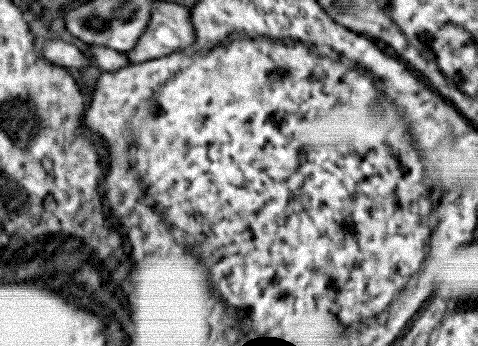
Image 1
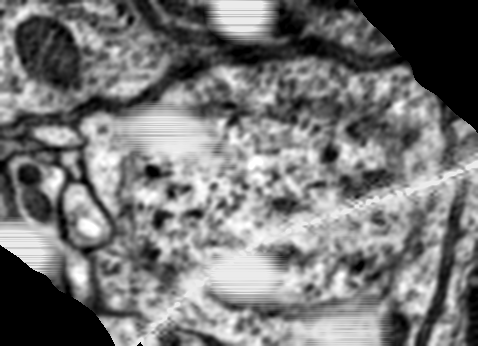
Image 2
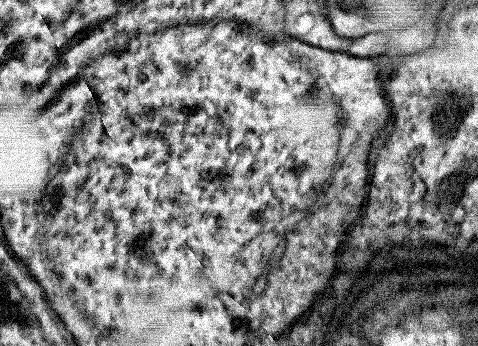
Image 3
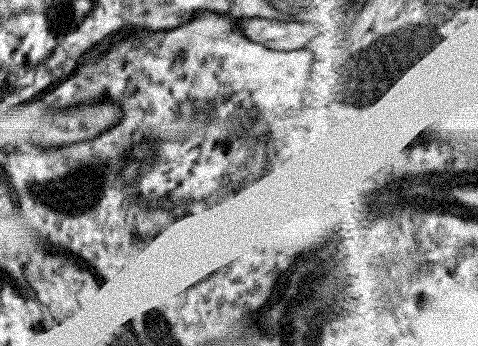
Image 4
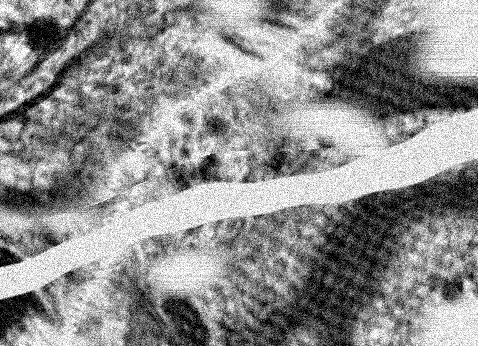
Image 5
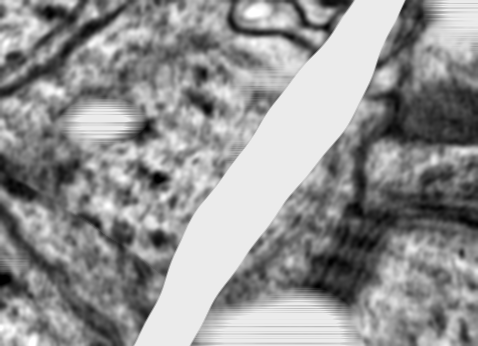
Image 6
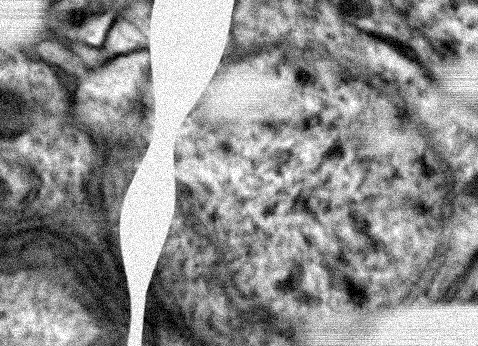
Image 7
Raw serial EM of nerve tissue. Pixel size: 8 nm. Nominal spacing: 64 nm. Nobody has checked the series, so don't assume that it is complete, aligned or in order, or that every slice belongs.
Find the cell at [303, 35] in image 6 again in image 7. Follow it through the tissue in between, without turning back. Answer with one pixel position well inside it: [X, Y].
[90, 57]

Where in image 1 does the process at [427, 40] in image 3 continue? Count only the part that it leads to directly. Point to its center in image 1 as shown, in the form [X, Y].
[56, 51]

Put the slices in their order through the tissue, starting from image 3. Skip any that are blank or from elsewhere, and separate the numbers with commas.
3, 1, 7, 2, 6, 5, 4

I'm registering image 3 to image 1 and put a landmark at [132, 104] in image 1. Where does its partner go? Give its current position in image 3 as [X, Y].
[336, 92]

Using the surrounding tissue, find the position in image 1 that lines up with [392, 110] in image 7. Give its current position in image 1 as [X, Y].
[365, 106]

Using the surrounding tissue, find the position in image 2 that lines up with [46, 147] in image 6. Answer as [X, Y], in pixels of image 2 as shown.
[346, 291]

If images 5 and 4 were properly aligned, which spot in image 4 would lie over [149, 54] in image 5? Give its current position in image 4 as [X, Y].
[168, 48]

